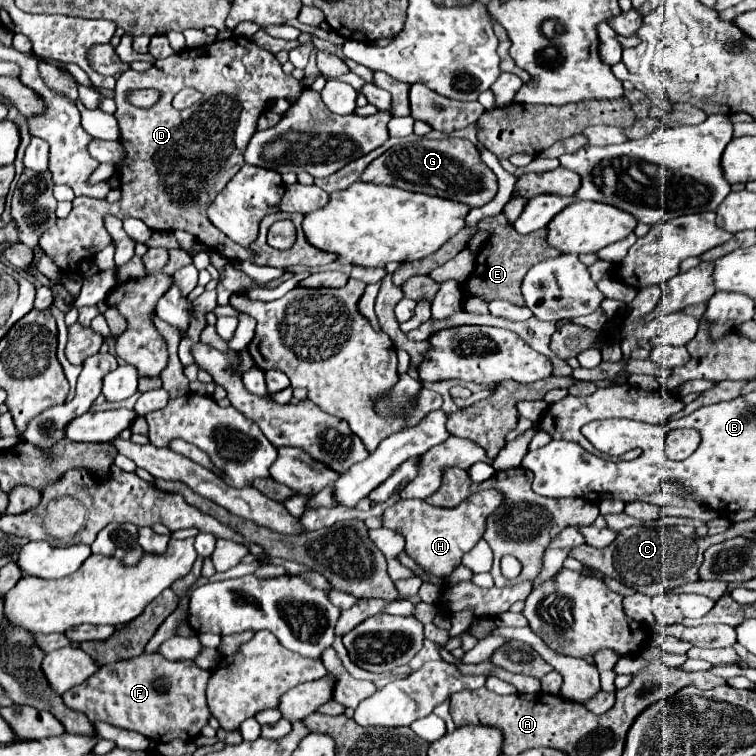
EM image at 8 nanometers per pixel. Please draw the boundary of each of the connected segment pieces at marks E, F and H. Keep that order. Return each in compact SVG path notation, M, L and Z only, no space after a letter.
M503 213L483 219L479 223L477 231L481 231L481 229L489 231L489 239L477 255L477 267L475 267L473 275L465 281L465 287L463 287L465 295L479 295L485 301L505 299L513 305L525 305L523 297L521 297L521 281L523 281L525 273L539 261L557 257L559 251L547 245L545 231L533 231L527 235L519 235L513 227L507 225L507 219L503 217Z
M161 653L139 655L113 665L103 665L81 685L63 693L69 709L81 711L91 723L105 721L121 729L137 731L155 743L173 739L193 741L209 721L205 689L211 673L197 667L195 661L169 661Z
M481 491L465 499L457 509L433 507L421 499L397 501L383 515L383 527L397 531L405 537L405 553L413 557L413 561L427 573L439 579L447 579L457 565L461 565L461 557L475 547L485 531L485 519L497 505L501 505L503 497L497 491Z

